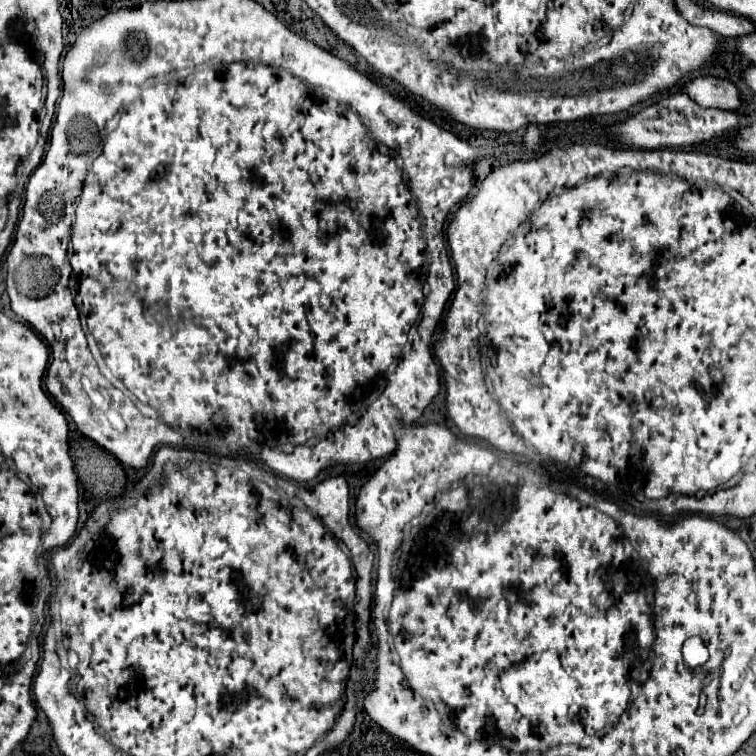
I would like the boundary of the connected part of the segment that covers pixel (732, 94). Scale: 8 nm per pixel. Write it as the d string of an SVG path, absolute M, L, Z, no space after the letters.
M699 76L685 84L683 88L691 100L705 108L721 108L721 110L737 110L741 102L741 92L731 80L715 78L715 76Z

